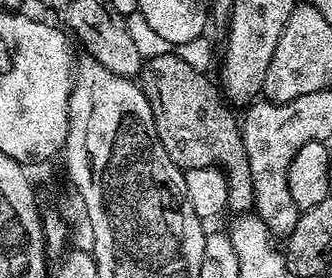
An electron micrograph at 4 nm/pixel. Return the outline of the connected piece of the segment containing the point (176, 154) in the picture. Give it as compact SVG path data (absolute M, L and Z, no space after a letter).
M178 54L154 56L142 65L140 73L140 87L148 98L154 124L158 128L158 137L168 150L172 162L179 168L212 168L219 167L226 174L228 182L228 208L231 213L251 212L254 209L254 186L252 184L252 170L248 166L248 158L242 141L242 130L239 117L229 112L227 101L220 91L219 85L208 78L205 71L198 71L188 64Z

